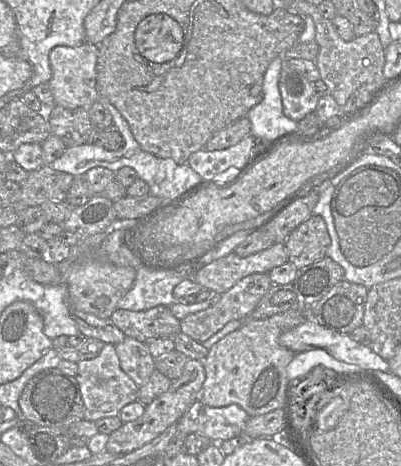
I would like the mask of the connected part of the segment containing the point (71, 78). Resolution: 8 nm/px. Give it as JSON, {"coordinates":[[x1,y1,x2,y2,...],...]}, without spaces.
{"coordinates":[[84,42,79,46,56,46,49,53,52,76,49,86,53,104,64,108,89,108,98,100,96,65,98,46]]}

